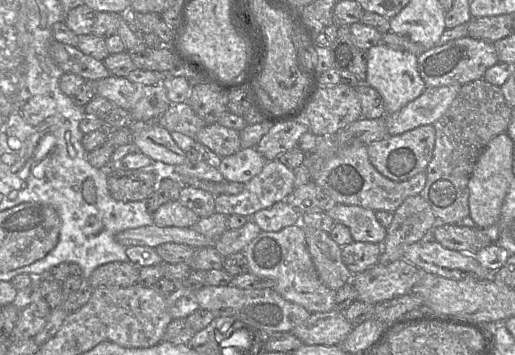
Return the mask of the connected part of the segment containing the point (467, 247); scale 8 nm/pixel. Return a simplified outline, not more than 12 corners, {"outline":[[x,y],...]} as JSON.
{"outline":[[438,223],[431,234],[449,250],[475,255],[496,243],[498,226]]}

